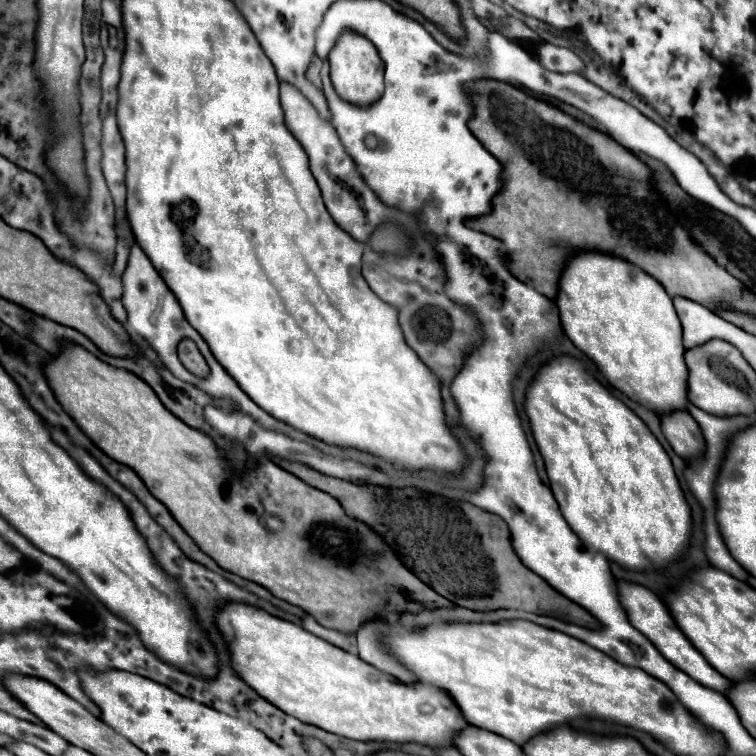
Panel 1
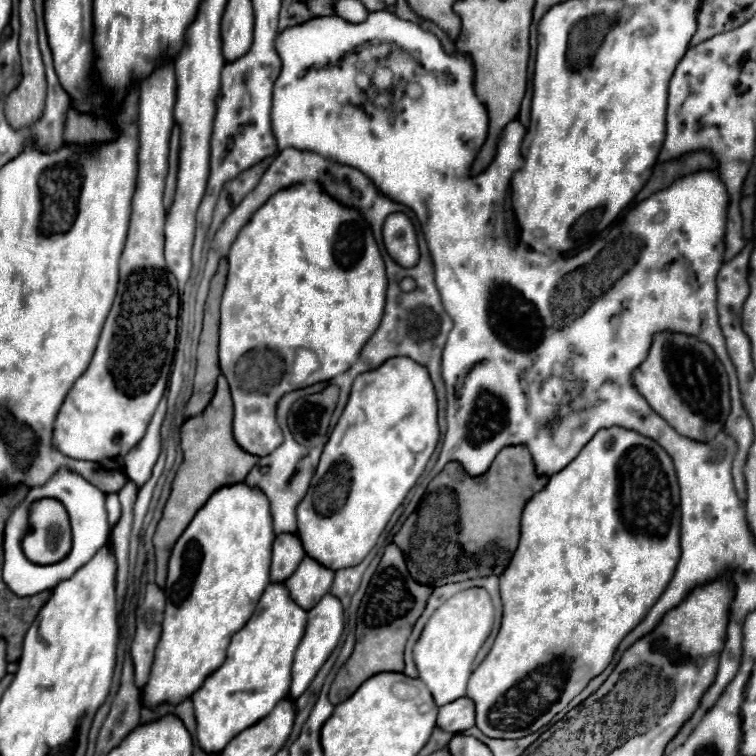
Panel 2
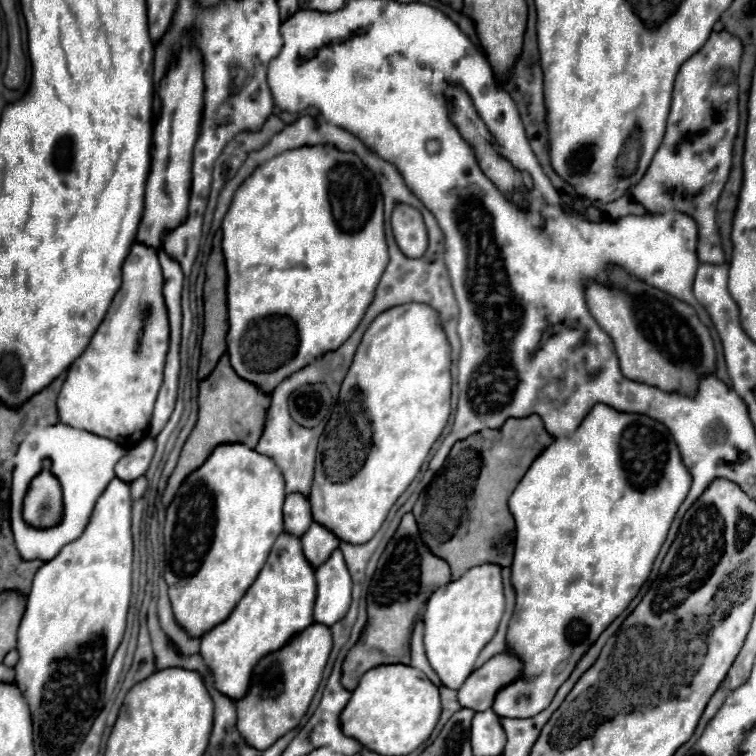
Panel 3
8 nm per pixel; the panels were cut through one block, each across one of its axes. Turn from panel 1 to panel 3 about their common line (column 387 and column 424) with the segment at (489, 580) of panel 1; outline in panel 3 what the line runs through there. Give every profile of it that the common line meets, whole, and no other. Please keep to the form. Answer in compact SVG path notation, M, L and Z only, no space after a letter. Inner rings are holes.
M532 414L528 418L508 418L502 428L480 430L464 440L458 440L450 450L442 468L434 474L432 482L422 490L414 504L414 516L418 520L418 530L426 546L446 560L452 568L452 580L460 578L468 568L492 562L502 568L512 564L514 544L516 544L516 524L508 510L508 498L534 462L534 458L552 442L554 438L546 432L540 416Z

